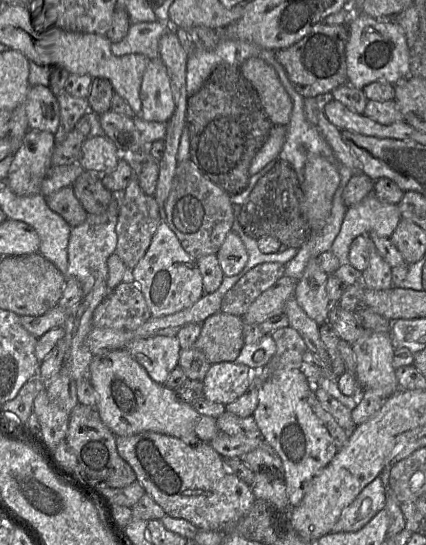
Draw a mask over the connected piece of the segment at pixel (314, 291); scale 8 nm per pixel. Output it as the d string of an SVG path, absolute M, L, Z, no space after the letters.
M312 257L295 289L298 304L319 325L327 322L332 305L327 297L327 280L328 274L320 268L317 257Z

